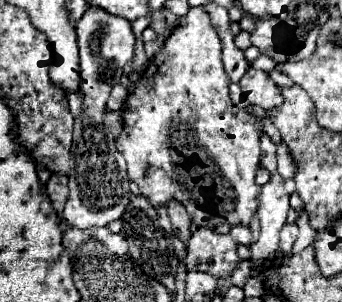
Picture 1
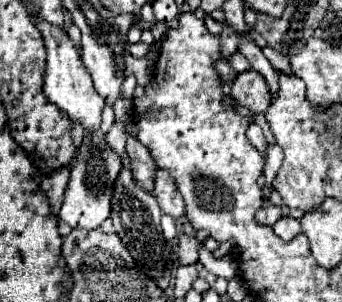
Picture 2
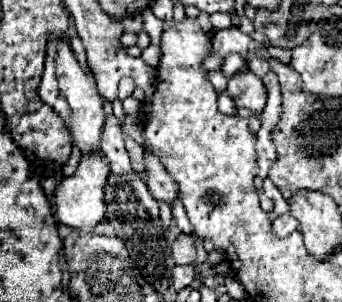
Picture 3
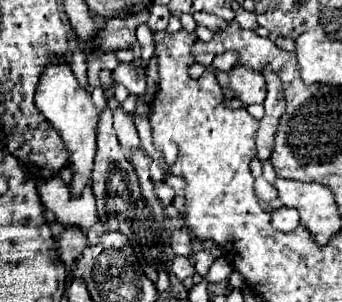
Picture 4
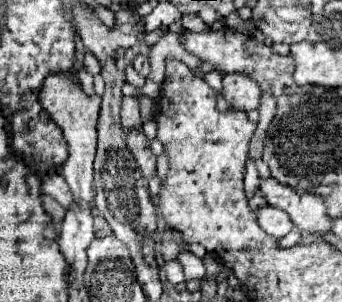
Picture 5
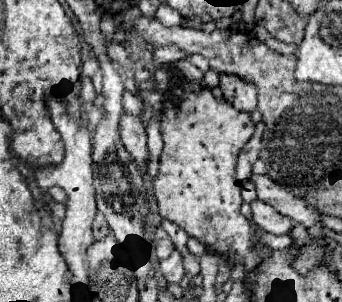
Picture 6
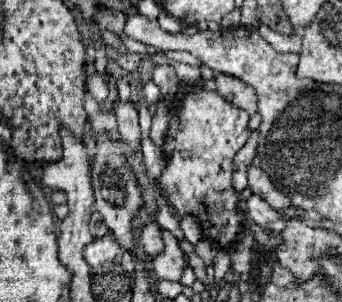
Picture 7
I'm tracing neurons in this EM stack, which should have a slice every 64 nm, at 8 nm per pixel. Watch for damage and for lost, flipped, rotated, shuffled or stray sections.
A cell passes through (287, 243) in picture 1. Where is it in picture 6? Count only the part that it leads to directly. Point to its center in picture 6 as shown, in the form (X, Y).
(266, 217)

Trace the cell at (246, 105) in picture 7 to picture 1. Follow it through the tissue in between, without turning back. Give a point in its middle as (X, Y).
(259, 89)

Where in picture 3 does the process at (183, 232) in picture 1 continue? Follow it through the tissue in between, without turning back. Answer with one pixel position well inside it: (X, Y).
(163, 187)

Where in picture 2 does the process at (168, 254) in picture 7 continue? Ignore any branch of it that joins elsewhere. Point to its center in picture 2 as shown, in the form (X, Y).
(186, 274)

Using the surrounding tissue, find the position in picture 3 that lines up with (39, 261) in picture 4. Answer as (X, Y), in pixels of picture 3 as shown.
(43, 255)

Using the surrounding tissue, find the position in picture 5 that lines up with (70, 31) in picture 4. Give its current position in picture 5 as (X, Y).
(74, 25)

